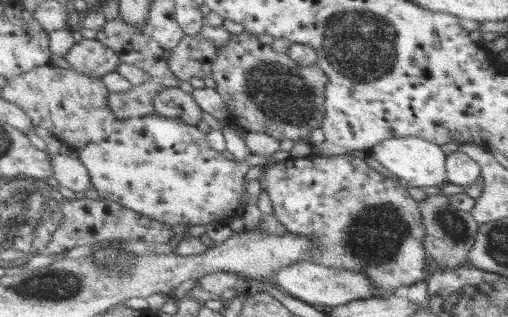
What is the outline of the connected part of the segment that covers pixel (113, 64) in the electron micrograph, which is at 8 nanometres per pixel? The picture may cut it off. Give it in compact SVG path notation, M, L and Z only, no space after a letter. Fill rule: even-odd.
M84 38L65 57L71 69L81 72L81 74L92 77L105 77L107 74L116 72L121 64L121 56L105 46L98 39L87 40Z

